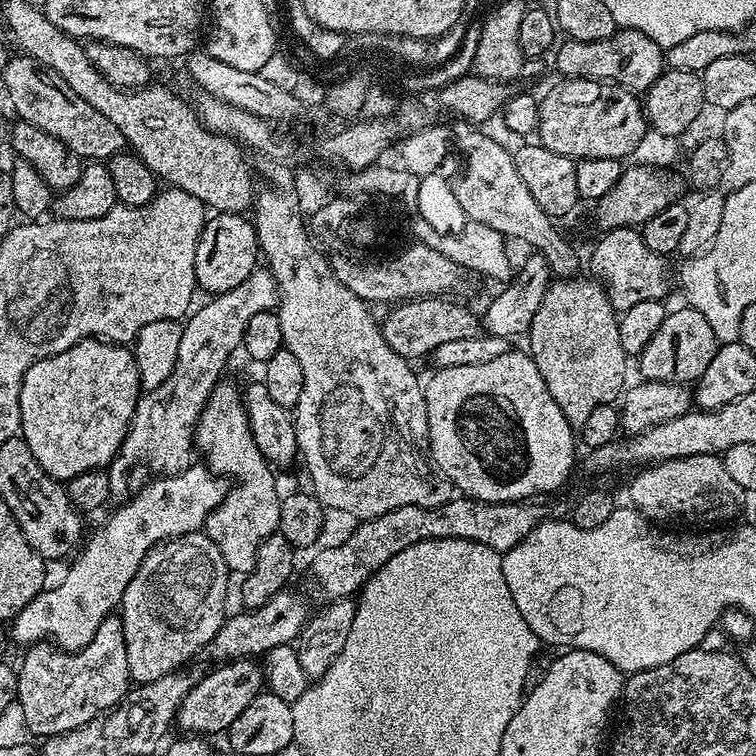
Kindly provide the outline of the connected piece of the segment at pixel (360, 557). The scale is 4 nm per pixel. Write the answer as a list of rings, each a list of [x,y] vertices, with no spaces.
[[[454,498],[442,506],[429,508],[398,506],[398,510],[390,510],[390,514],[359,521],[355,525],[356,529],[341,544],[333,548],[321,547],[321,552],[312,560],[312,576],[317,586],[328,595],[329,601],[343,600],[355,597],[375,572],[391,565],[394,554],[402,554],[402,550],[411,544],[438,538],[462,538],[470,542],[482,542],[503,554],[518,546],[518,542],[522,542],[530,530],[543,524],[549,517],[563,520],[569,515],[569,501],[556,500],[549,508],[540,503],[544,502],[491,504],[485,500]]]

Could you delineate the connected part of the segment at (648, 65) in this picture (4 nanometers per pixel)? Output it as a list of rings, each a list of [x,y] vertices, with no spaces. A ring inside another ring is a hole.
[[[620,28],[610,38],[602,38],[598,42],[565,39],[555,49],[555,56],[556,68],[561,72],[561,77],[621,84],[637,94],[647,92],[649,86],[666,70],[665,49],[660,48],[658,42],[654,42],[654,38],[633,28]]]

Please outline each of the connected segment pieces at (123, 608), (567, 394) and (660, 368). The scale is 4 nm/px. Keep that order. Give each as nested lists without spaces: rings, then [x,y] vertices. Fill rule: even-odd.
[[[203,530],[175,536],[148,551],[142,566],[138,566],[138,574],[134,574],[130,586],[126,586],[118,605],[126,642],[128,679],[133,685],[154,682],[154,678],[183,669],[187,665],[184,663],[195,652],[203,653],[207,649],[210,638],[218,634],[226,619],[224,603],[228,600],[228,579],[230,573],[222,553]]]
[[[553,279],[546,290],[546,298],[542,298],[542,306],[538,306],[538,314],[534,314],[534,322],[530,322],[530,330],[526,333],[526,348],[534,366],[538,366],[538,374],[542,374],[546,390],[550,390],[550,398],[558,402],[558,410],[566,414],[566,422],[570,422],[574,430],[583,426],[586,417],[598,406],[616,404],[621,399],[630,364],[630,358],[622,350],[622,338],[618,338],[620,322],[616,307],[610,302],[599,279],[584,279]]]
[[[687,306],[673,307],[662,326],[658,326],[658,334],[654,334],[654,338],[646,342],[646,350],[640,352],[640,376],[654,382],[691,385],[705,372],[706,366],[710,366],[717,347],[714,330],[710,330],[709,323],[702,318],[702,314],[698,314],[698,310]]]

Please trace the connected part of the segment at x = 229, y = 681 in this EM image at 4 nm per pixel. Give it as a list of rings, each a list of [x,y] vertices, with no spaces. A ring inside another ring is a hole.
[[[255,659],[230,660],[221,663],[213,672],[201,675],[196,685],[182,698],[180,709],[176,711],[175,723],[180,724],[181,733],[208,734],[204,732],[227,733],[228,728],[254,702],[254,698],[265,687],[264,674],[261,665]]]

